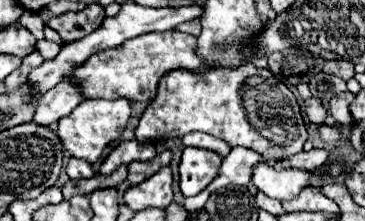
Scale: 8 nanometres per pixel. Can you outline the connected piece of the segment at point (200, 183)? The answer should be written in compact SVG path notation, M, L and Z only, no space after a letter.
M184 148L180 162L180 190L184 196L196 196L218 174L222 158L210 150Z

